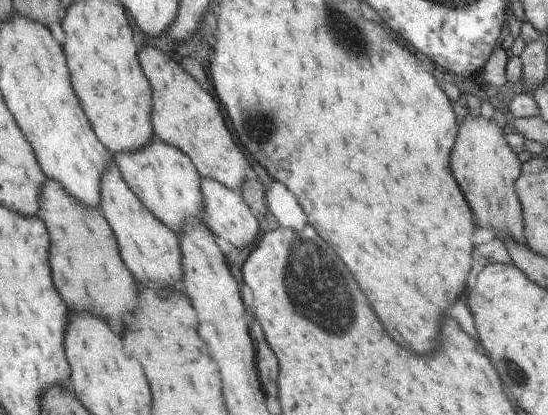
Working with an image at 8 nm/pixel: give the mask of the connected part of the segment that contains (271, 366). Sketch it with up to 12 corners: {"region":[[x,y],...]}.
{"region":[[256,319],[248,323],[257,341],[258,377],[278,397],[278,361]]}

